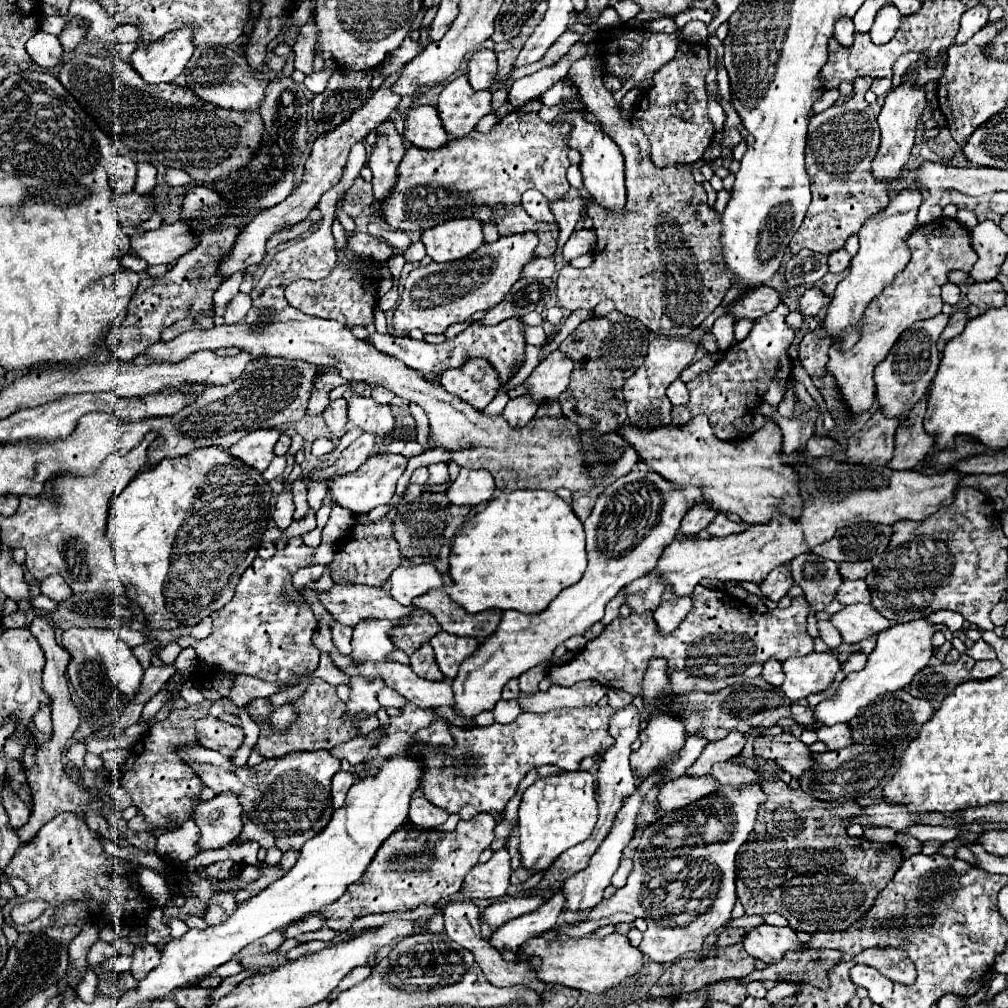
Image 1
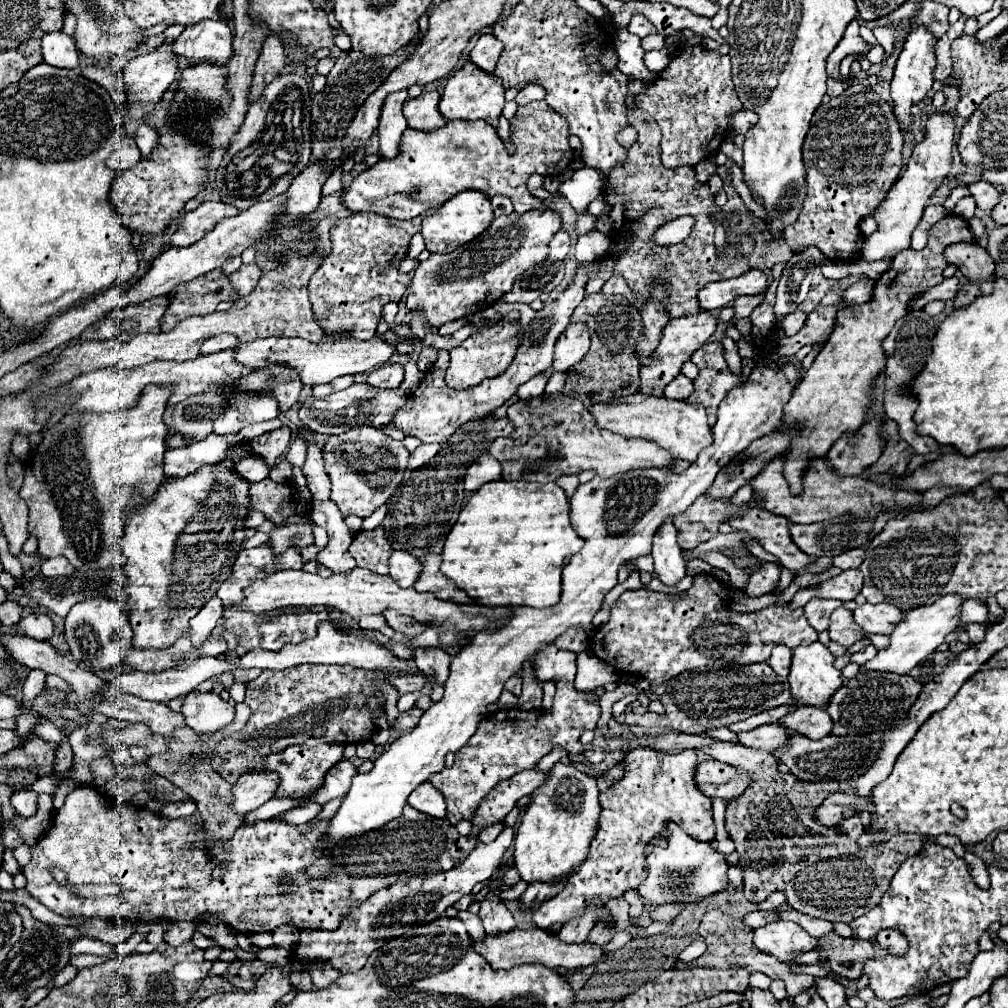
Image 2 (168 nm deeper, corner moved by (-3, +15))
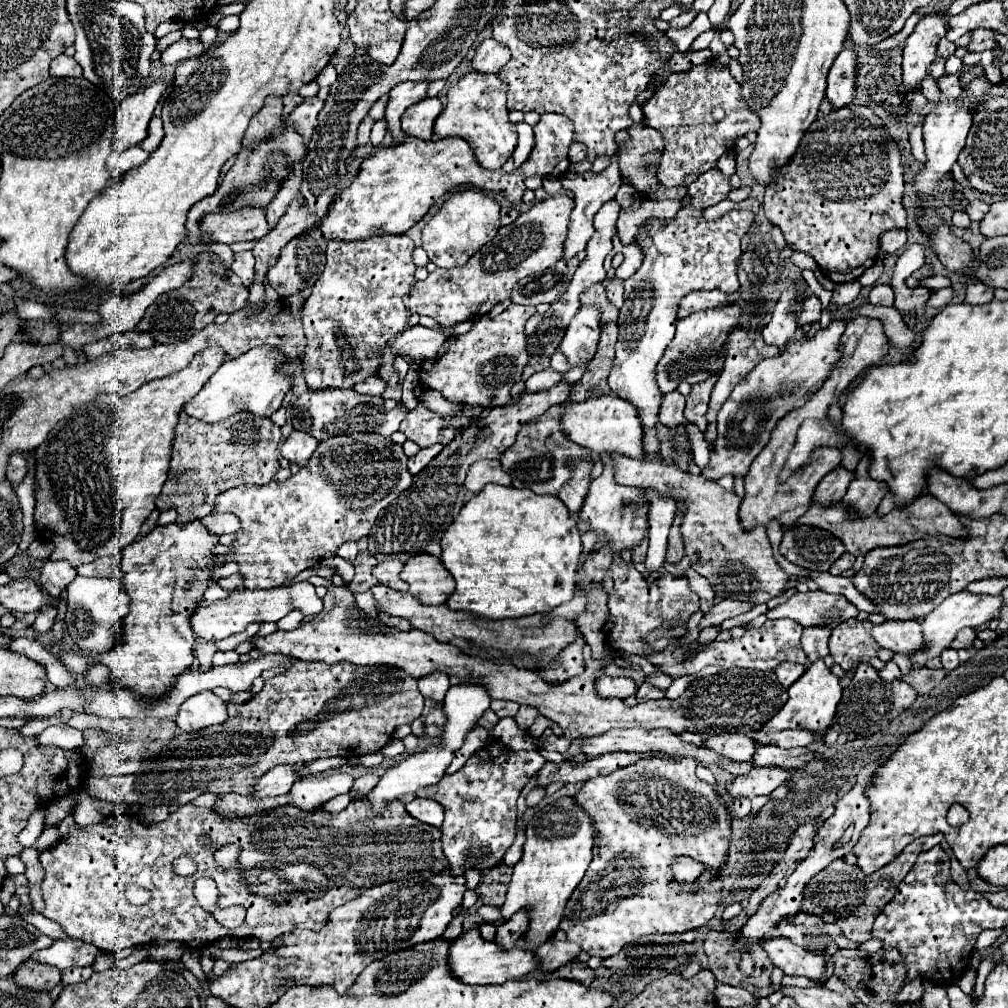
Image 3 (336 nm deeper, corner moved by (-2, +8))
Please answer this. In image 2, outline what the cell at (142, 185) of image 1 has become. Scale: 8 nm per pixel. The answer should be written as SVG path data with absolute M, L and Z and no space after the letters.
M141 124L137 134L135 134L135 142L141 150L141 154L147 158L151 154L151 150L155 148L155 142L157 142L157 128L149 126L149 124Z

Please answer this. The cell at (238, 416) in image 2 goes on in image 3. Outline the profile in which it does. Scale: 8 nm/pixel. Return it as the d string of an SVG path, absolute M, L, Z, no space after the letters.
M256 347L236 359L226 359L222 367L208 379L202 391L184 405L184 411L206 423L224 421L236 415L238 411L250 411L260 417L272 417L272 413L280 409L286 391L292 387L290 379L274 371L274 363L278 363L278 359L282 359L282 353L274 351L274 347Z

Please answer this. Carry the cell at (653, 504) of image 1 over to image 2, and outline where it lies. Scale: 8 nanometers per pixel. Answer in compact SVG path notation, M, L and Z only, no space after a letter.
M787 362L779 368L769 368L769 366L757 366L751 376L747 378L747 382L735 386L733 390L729 390L729 394L725 396L725 400L719 404L719 412L717 412L717 424L713 426L713 446L705 448L697 462L691 464L683 474L665 474L661 470L649 468L649 470L631 470L631 472L623 472L619 476L613 478L599 478L595 476L593 480L579 484L579 488L575 490L575 494L569 500L571 506L571 524L575 528L575 532L587 542L579 554L575 554L571 558L571 562L563 568L563 592L561 592L561 600L551 606L551 608L529 608L529 606L519 606L513 608L513 616L507 622L507 626L499 628L499 630L485 630L479 632L477 636L471 638L471 644L467 644L457 656L453 656L451 662L451 674L449 680L445 682L445 696L433 704L419 720L419 724L403 734L401 738L397 738L377 760L375 766L369 774L357 774L353 778L351 790L345 796L339 812L331 818L331 828L327 834L327 840L321 840L321 850L319 850L319 858L315 858L313 866L309 866L307 876L327 876L331 872L331 856L325 850L325 844L333 844L333 842L341 842L347 838L355 838L367 830L379 828L383 824L387 824L389 820L401 816L403 806L407 804L409 794L423 784L431 774L441 772L445 768L445 756L449 752L457 752L459 748L463 748L467 744L467 740L475 734L475 728L479 724L479 720L485 716L487 706L497 702L499 694L503 692L503 684L521 670L521 664L525 660L529 660L529 656L537 654L541 648L549 646L555 642L555 638L559 634L563 634L569 626L577 626L577 628L593 628L591 620L597 614L597 610L601 608L601 602L605 598L605 594L617 584L617 570L625 560L637 560L639 556L647 556L651 554L651 542L653 536L659 528L659 524L663 524L667 518L675 518L677 514L685 512L697 496L705 494L707 488L713 484L717 472L723 468L723 464L729 464L737 454L741 454L753 440L767 436L771 432L775 432L781 426L781 416L783 416L783 406L789 402L791 392L795 388L795 384L799 382L799 372L795 368L795 362Z

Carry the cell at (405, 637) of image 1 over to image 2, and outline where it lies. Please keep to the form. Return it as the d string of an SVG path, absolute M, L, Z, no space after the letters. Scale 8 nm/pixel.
M383 612L387 624L395 630L395 632L401 632L401 634L407 634L407 636L417 636L421 632L425 632L429 628L429 624L419 624L415 620L411 620L411 616L403 616L399 612Z

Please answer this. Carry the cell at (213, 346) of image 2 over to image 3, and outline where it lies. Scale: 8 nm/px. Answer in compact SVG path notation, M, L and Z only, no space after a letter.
M208 347L200 351L186 369L168 375L166 379L156 379L130 395L98 395L98 399L84 403L74 409L66 421L58 421L48 433L48 439L34 451L36 457L36 509L34 527L38 537L52 541L54 551L52 561L66 559L72 567L90 563L100 557L114 557L126 545L134 543L142 523L156 509L156 499L168 479L170 451L174 439L174 427L178 423L178 413L182 405L190 401L204 383L218 371L226 361L222 347Z

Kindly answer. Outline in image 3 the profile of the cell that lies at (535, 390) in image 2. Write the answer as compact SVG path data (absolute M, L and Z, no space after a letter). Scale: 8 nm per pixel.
M552 369L534 373L534 375L526 381L526 391L528 391L528 393L540 393L540 391L546 391L546 389L554 387L554 385L560 381L560 377L562 377L562 375L560 375L558 371L552 371Z

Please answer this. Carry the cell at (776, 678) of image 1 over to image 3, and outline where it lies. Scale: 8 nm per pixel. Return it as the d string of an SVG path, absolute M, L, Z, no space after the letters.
M782 663L782 665L776 667L774 673L776 673L780 685L788 689L788 687L804 673L804 669L806 669L806 665L798 665L798 663Z

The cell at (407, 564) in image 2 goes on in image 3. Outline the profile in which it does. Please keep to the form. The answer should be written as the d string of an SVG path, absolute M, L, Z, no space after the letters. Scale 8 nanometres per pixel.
M396 559L382 561L382 563L378 563L378 565L374 567L374 577L376 577L382 585L386 585L386 587L390 587L390 589L408 591L406 583L400 579L402 567L404 567L404 565L402 565L400 561L396 561Z

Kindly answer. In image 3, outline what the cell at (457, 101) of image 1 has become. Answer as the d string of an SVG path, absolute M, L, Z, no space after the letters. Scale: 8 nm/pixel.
M470 71L466 73L450 91L448 91L448 103L444 111L438 115L434 123L434 133L438 137L462 137L468 139L472 145L476 159L486 169L500 169L504 161L512 155L516 147L516 133L510 127L508 121L508 109L506 109L506 83L498 79L498 75L492 73L478 73Z

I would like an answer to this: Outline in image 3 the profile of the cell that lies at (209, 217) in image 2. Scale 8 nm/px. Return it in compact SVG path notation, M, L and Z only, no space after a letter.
M246 207L232 213L208 213L200 221L200 231L206 241L216 243L240 243L240 241L254 241L264 237L270 231L266 223L264 209Z

